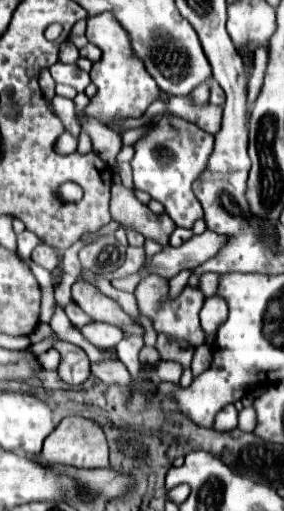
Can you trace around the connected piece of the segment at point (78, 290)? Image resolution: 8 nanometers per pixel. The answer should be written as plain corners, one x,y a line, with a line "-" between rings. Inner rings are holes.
78,279
78,281
74,283
72,297
74,297
74,303
76,303
78,307
82,307
82,311
84,311
90,319
118,325
118,327
122,327
124,333
144,335
142,327
138,327
138,325
132,321
132,317
126,315
126,313
122,311
122,307
120,307
114,299
102,295
96,287
90,287
88,281

